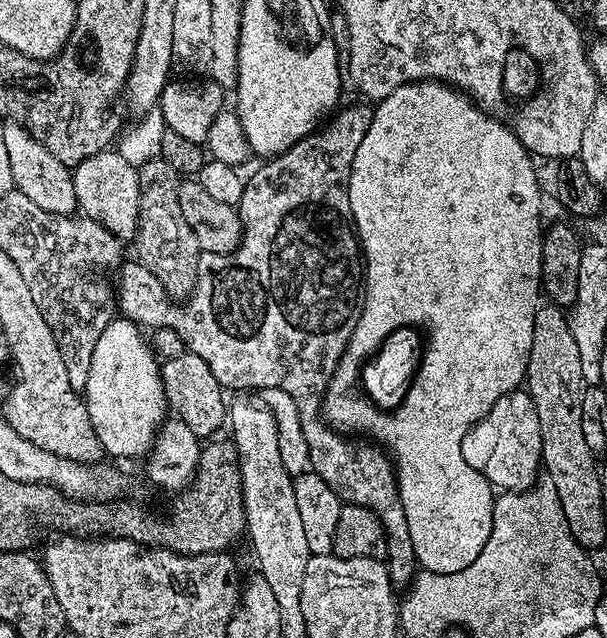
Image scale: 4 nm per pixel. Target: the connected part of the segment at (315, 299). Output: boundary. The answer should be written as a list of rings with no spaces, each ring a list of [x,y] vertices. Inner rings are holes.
[[[360,103],[353,104],[350,108],[343,109],[344,107],[342,107],[324,127],[314,132],[312,136],[303,138],[298,144],[291,146],[285,152],[279,153],[278,156],[266,159],[262,163],[265,165],[253,177],[250,175],[246,179],[243,198],[239,205],[242,227],[241,244],[227,256],[215,254],[214,252],[202,252],[199,258],[199,266],[197,267],[197,279],[193,281],[193,294],[184,303],[180,304],[171,301],[170,297],[165,293],[165,287],[159,282],[159,278],[152,274],[151,270],[147,270],[146,267],[141,265],[140,261],[131,260],[131,263],[124,263],[119,270],[119,273],[121,272],[121,282],[117,284],[117,306],[126,319],[140,327],[149,330],[170,328],[175,331],[188,351],[199,354],[199,358],[203,358],[203,362],[207,362],[207,366],[211,366],[211,374],[215,374],[215,378],[221,383],[222,389],[264,390],[266,388],[278,388],[279,390],[287,390],[287,394],[291,394],[291,398],[295,398],[295,406],[299,406],[299,422],[303,422],[303,434],[307,437],[307,446],[311,450],[312,472],[319,478],[323,478],[323,482],[327,482],[327,486],[331,486],[331,490],[335,490],[335,494],[341,499],[342,504],[363,506],[367,510],[374,512],[379,518],[387,538],[385,560],[389,570],[389,581],[392,582],[394,589],[405,590],[412,585],[413,578],[419,571],[419,565],[415,554],[415,546],[411,546],[411,530],[407,530],[407,514],[403,514],[403,498],[399,498],[396,467],[393,461],[389,459],[384,448],[372,442],[366,442],[361,438],[350,438],[348,435],[336,432],[334,428],[329,427],[323,419],[321,410],[321,404],[325,400],[325,391],[331,382],[335,366],[339,366],[339,362],[347,350],[347,342],[359,322],[359,314],[363,307],[365,261],[361,251],[361,240],[357,236],[357,223],[351,214],[349,179],[351,178],[351,162],[355,162],[355,150],[359,150],[359,142],[363,142],[363,134],[367,134],[367,126],[371,126],[373,108],[368,103]]]

